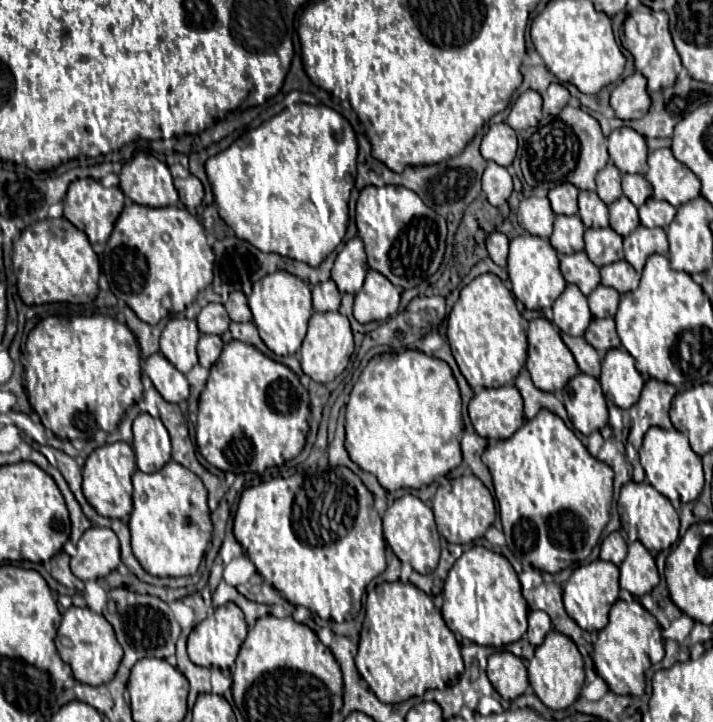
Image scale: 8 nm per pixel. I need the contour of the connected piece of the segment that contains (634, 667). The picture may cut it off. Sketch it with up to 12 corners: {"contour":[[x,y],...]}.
{"contour":[[616,600],[593,644],[614,694],[644,694],[644,672],[664,657],[654,616]]}

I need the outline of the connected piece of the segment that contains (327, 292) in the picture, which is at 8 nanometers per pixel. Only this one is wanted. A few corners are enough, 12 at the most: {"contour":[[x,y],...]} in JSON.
{"contour":[[334,280],[312,286],[318,312],[338,310],[340,292]]}

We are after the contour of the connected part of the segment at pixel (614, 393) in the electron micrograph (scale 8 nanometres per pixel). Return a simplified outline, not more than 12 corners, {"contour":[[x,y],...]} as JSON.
{"contour":[[614,348],[602,360],[606,398],[626,410],[644,380],[634,358]]}

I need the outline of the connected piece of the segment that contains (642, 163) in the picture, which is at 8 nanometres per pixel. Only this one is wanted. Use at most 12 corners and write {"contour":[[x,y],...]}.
{"contour":[[624,126],[608,136],[622,174],[646,174],[644,136]]}

